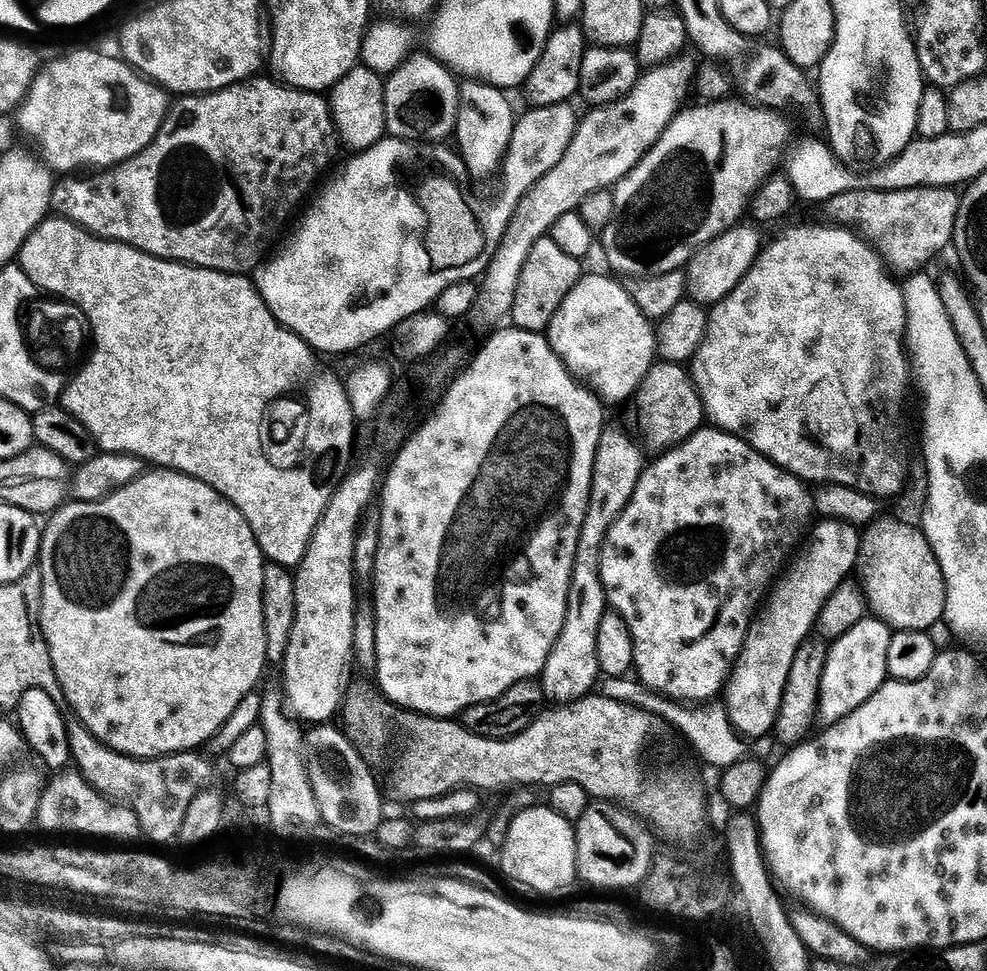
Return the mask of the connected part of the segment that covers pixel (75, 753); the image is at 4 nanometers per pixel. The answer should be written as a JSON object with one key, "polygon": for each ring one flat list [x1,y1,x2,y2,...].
{"polygon":[[73,715,67,717,72,764,84,781,100,795,128,808,138,818,143,839,156,844,168,844,180,834,180,827,196,795,209,787,212,764,199,751,175,752,153,760,136,760,106,746,90,734,83,722]]}

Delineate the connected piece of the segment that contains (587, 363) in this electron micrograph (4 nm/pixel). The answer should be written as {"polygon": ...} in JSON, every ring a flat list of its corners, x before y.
{"polygon":[[581,275,554,314,546,335,573,375,611,406,635,397,658,357,653,321,646,318,631,291,624,289,619,279,608,276]]}

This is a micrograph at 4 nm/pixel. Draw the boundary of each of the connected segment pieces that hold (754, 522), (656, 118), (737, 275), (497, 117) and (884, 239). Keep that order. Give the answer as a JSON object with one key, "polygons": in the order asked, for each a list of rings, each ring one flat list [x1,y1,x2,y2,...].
{"polygons":[[[715,426,701,428,689,440,669,447,667,451,665,456,658,457,653,464,651,461,645,467,627,506,609,526,600,552,599,575,606,592,607,605,627,624,629,634,632,635,634,672,638,680,650,691,659,692,669,700,696,706,701,703,699,700,712,700,715,696,717,699,723,693,736,666,736,659,744,648,748,627,752,625,758,609,813,527,814,496,811,491,808,493,810,488,807,483,779,468,770,458,751,448,746,440,731,436,729,432,721,432]],[[680,54,649,67,619,100,593,107,588,110,592,112,583,114,566,154,562,154,562,162,551,168,522,198,493,260,488,264,484,278,491,289,517,287,530,250,551,233,554,222,558,222,562,214,577,211,583,200,595,191,615,189,620,180,642,162,658,138,662,138,672,119,681,111,696,76,696,64,686,55]],[[741,222,734,228,728,228,723,234,705,244,699,252,693,256,692,261,686,265,688,273,688,296,695,300,697,304,705,306,715,306,723,302,727,296,735,290,738,282,742,282,742,278,749,272,756,259,762,251,762,243,760,244,759,227,753,226,751,223]],[[469,80,460,84,459,112,456,115,455,137,457,149,470,168,478,164,501,163,513,138,516,113,501,89,480,81]],[[918,187,897,192,866,189,838,194,826,204,826,210,833,221,851,226,875,245,891,269,911,274,928,266,924,264,953,243,961,199,955,187]]]}

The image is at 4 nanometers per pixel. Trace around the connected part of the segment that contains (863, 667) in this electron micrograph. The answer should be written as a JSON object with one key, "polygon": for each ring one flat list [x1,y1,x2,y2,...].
{"polygon":[[866,616,857,626,833,641,829,647,818,698,816,720,821,727,830,726,828,716,824,716,824,700,828,700,828,712,832,712,832,716,836,716,836,712,844,712,846,717,849,716,848,708,844,708,844,704,836,704,836,700,840,700,840,696,836,696,836,688,840,688,840,684,856,684,856,688,848,688,848,692,856,692,856,700,864,696,868,701,884,683,887,683,889,675,886,666,886,644,890,644,892,634,893,629,887,623,874,616]]}

